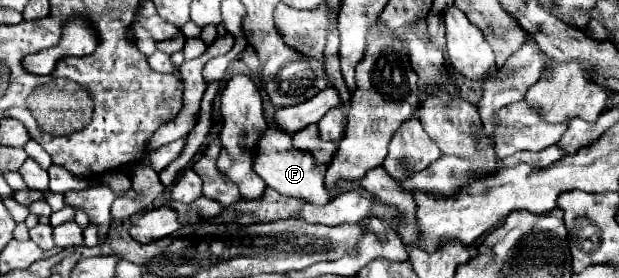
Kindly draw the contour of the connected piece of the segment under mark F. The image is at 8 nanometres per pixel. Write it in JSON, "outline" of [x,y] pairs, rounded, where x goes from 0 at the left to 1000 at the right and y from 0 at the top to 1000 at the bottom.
{"outline":[[[435,460],[425,482],[425,496],[418,504],[418,540],[412,554],[412,612],[425,633],[431,669],[444,676],[451,698],[470,705],[470,712],[486,712],[486,719],[512,734],[512,741],[528,734],[532,719],[538,719],[541,705],[548,705],[551,691],[561,691],[561,683],[577,683],[593,712],[606,712],[603,698],[593,698],[593,683],[586,683],[577,655],[548,655],[548,662],[541,662],[538,683],[528,683],[525,676],[528,597],[522,597],[522,590],[515,597],[515,590],[509,590],[509,576],[499,554],[480,547],[470,518],[470,489],[464,489],[457,468],[447,468],[447,460]]]}

